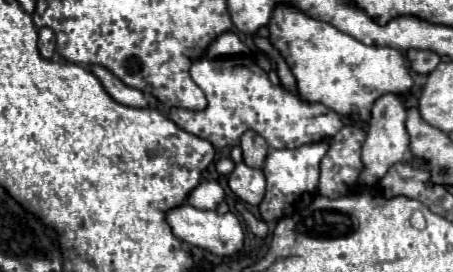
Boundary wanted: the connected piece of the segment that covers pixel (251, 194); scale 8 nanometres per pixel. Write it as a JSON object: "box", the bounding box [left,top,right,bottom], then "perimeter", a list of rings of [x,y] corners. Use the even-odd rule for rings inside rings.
{"box":[229,164,265,204],"perimeter":[[[237,164],[229,174],[229,188],[237,198],[247,204],[259,204],[265,194],[265,176],[263,170],[251,168],[247,164]]]}

